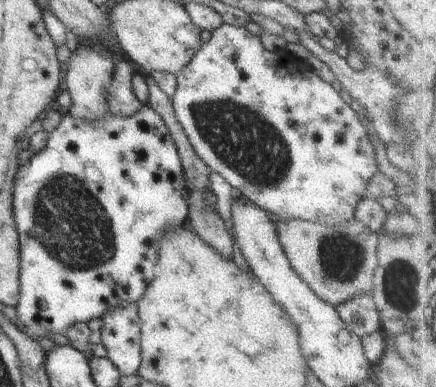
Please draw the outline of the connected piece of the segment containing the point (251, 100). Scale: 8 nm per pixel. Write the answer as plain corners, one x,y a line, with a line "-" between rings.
223,22
211,33
211,39
205,42
202,48
196,54
193,54
192,60
175,74
177,89
171,96
175,117
186,133
194,152
211,171
218,173
230,186
238,190
240,196
284,221
300,219
334,226
354,219
356,205
365,196
368,181
376,172
382,170
374,157
374,147
371,140
368,139
366,128
362,126
360,119
356,116
356,110
352,109
350,104
338,94
333,85
316,75
316,71
312,68
306,66
306,70
302,72
304,64
292,62
288,54
284,56
284,54
278,54
276,50
267,50
260,42
259,37
247,31
244,27
235,27

